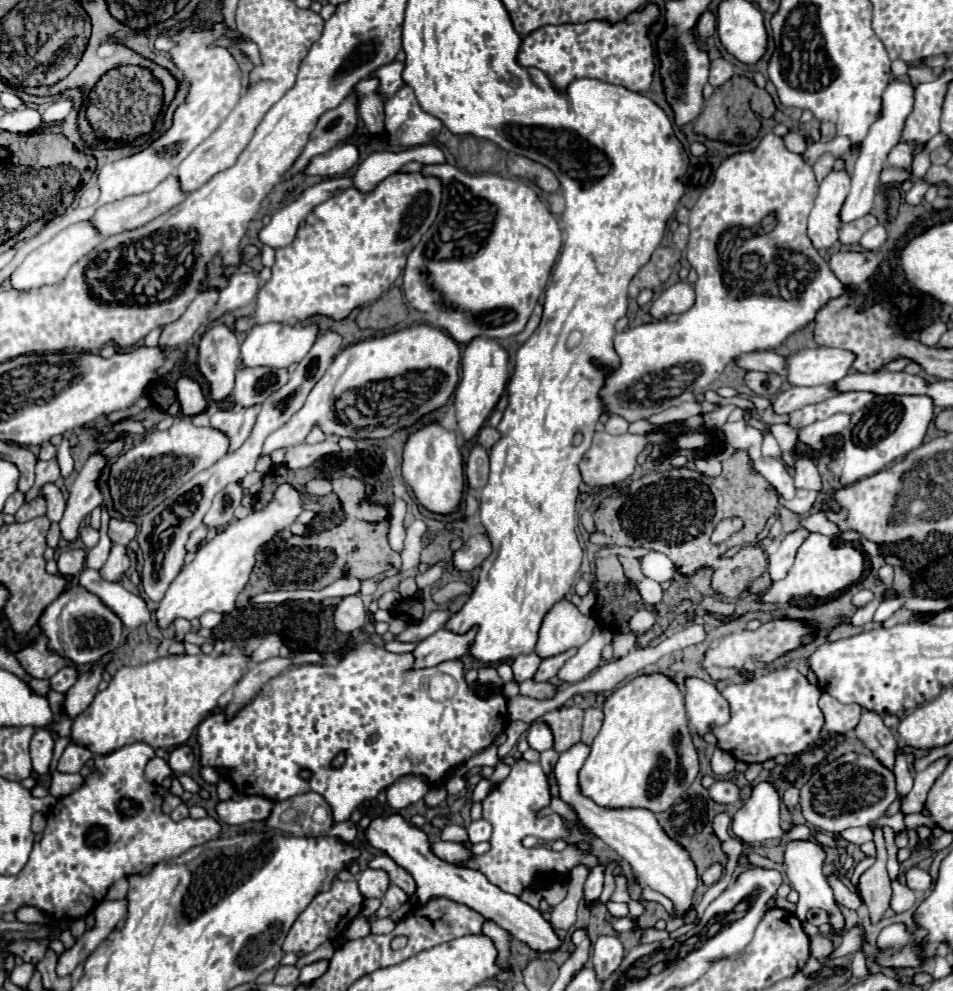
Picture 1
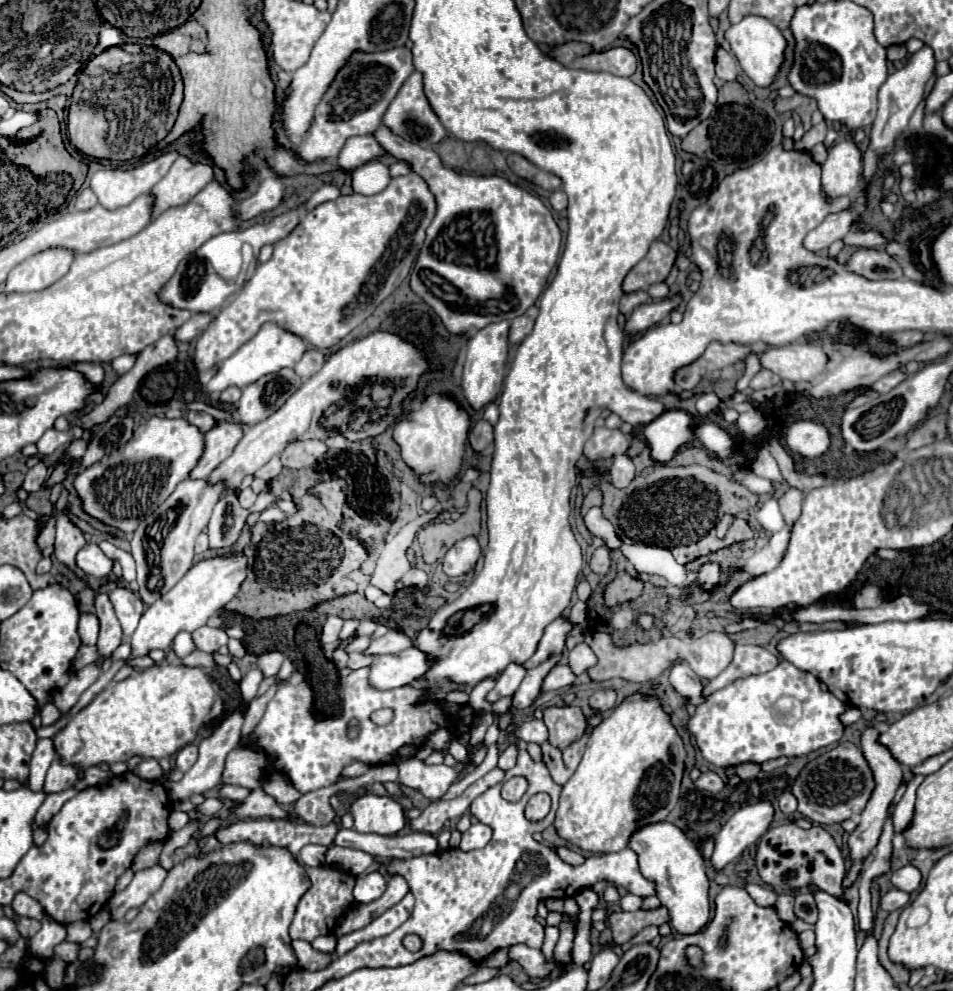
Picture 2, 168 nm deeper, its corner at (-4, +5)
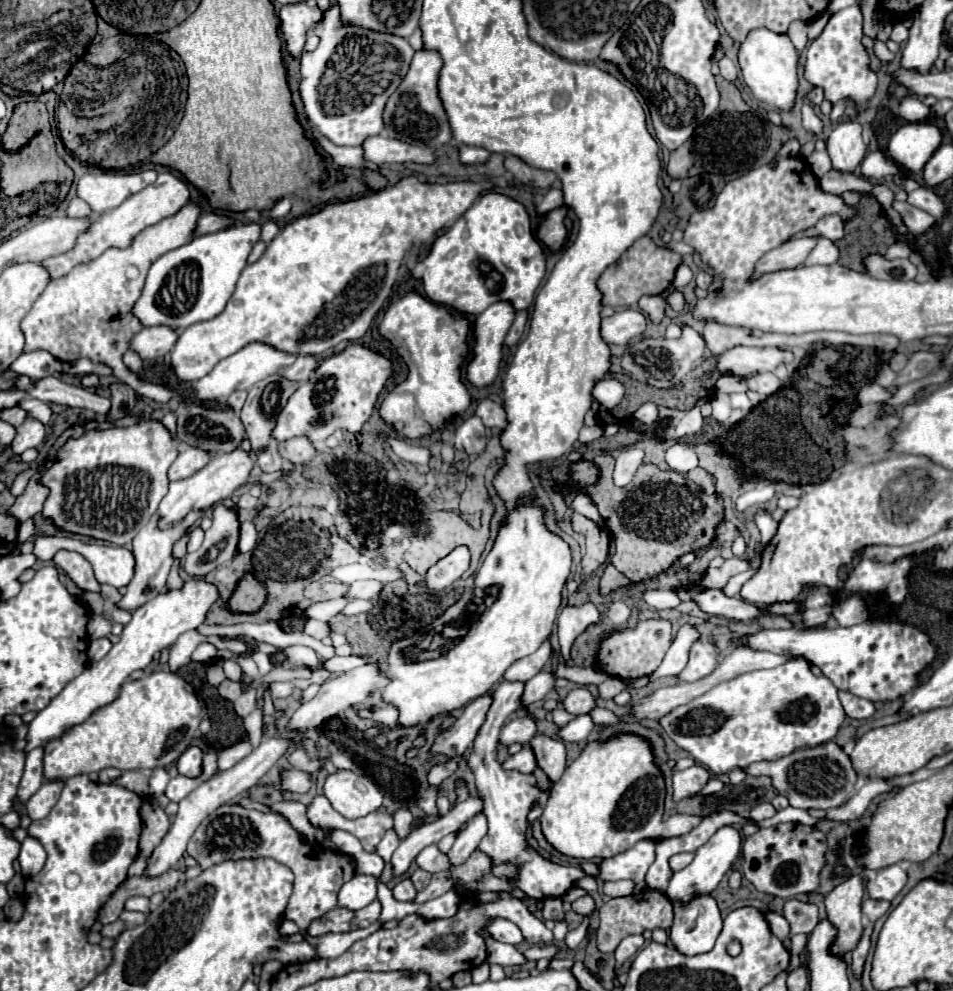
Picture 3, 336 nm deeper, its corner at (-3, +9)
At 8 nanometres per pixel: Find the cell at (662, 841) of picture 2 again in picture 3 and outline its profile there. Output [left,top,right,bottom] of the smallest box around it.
[669,894,721,954]

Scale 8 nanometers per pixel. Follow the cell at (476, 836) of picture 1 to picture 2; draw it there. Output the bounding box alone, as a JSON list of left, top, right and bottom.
[460,824,492,852]

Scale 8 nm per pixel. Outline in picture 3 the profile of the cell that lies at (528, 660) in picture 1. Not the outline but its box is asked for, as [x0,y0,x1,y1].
[433,694,493,756]

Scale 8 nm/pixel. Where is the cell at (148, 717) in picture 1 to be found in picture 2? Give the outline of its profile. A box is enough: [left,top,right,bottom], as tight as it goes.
[54,664,216,768]

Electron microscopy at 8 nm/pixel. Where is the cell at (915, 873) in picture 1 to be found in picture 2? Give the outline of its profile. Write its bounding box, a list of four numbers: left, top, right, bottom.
[892,866,922,892]

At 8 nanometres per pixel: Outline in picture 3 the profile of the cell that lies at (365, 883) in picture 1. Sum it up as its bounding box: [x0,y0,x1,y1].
[339,874,377,910]

